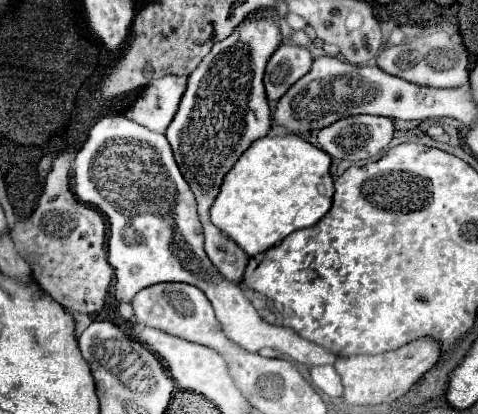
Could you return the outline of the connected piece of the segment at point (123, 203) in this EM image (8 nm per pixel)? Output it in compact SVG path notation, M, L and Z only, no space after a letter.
M105 115L101 121L97 121L83 147L77 151L77 159L73 165L73 175L75 175L75 195L79 201L99 207L111 223L111 237L109 237L109 263L115 269L115 297L119 303L131 303L137 291L155 285L155 283L165 283L165 281L183 281L199 287L207 299L211 301L215 309L215 317L227 335L229 341L239 345L241 349L249 353L257 353L263 347L277 349L283 355L295 357L295 361L313 367L313 365L333 365L335 355L315 343L305 341L303 337L297 337L291 329L285 327L275 327L265 323L251 301L243 295L243 289L239 283L227 281L219 275L215 265L211 265L209 257L203 251L203 231L197 219L197 209L195 209L195 197L189 189L189 185L183 181L183 175L179 173L179 167L173 159L171 147L161 133L153 133L147 127L123 117L123 115Z

